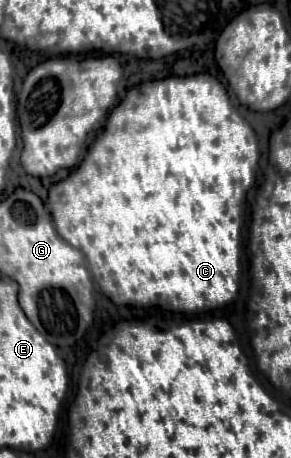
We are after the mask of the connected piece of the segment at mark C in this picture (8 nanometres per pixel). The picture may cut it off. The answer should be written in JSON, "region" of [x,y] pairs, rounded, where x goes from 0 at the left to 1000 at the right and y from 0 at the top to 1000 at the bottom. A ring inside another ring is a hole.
{"region":[[[711,157],[663,166],[581,166],[560,175],[512,175],[457,188],[436,210],[388,236],[375,249],[354,293],[313,314],[285,358],[265,371],[244,371],[223,393],[182,402],[168,410],[168,459],[196,498],[196,511],[237,528],[251,541],[271,541],[306,572],[306,590],[320,598],[323,624],[381,651],[395,664],[430,668],[553,668],[588,681],[629,686],[691,686],[739,677],[753,668],[808,655],[821,633],[825,555],[828,555],[828,441],[876,397],[876,367],[890,349],[883,301],[842,258],[794,231],[787,205],[773,188]]]}

